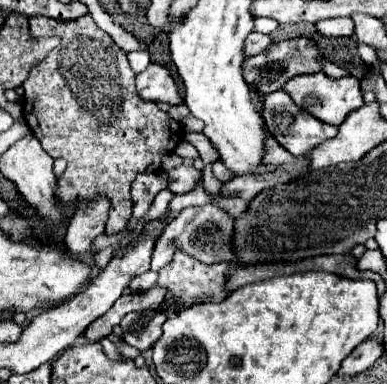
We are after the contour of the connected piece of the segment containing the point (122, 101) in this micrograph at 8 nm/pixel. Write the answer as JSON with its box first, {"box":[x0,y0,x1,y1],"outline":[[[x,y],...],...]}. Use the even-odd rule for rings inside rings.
{"box":[24,17,184,235],"outline":[[[30,17],[30,37],[60,37],[60,45],[52,49],[34,69],[30,69],[28,79],[24,81],[24,121],[40,141],[42,149],[50,157],[66,159],[66,171],[58,177],[58,195],[66,207],[72,211],[82,209],[90,201],[98,197],[106,197],[110,201],[110,213],[106,221],[106,233],[114,235],[126,227],[132,217],[132,197],[130,189],[140,173],[158,171],[160,155],[166,151],[174,151],[182,141],[184,131],[182,125],[172,119],[166,111],[162,111],[156,103],[144,101],[138,97],[134,87],[134,71],[128,65],[126,53],[102,31],[96,27],[92,17],[80,17],[74,21],[56,21],[50,17]]]}

